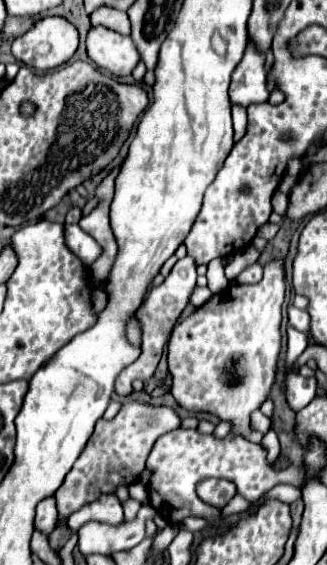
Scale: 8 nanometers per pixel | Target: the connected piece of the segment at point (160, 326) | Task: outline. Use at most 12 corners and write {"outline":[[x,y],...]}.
{"outline":[[179,259],[137,309],[141,357],[125,367],[115,393],[153,377],[171,329],[195,289],[195,261]]}

